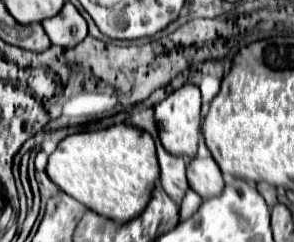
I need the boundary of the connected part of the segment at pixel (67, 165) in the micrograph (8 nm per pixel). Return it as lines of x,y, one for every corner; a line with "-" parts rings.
126,124
72,134
50,154
46,174
62,192
76,198
92,212
122,224
138,216
150,202
150,192
158,180
154,140
148,132

